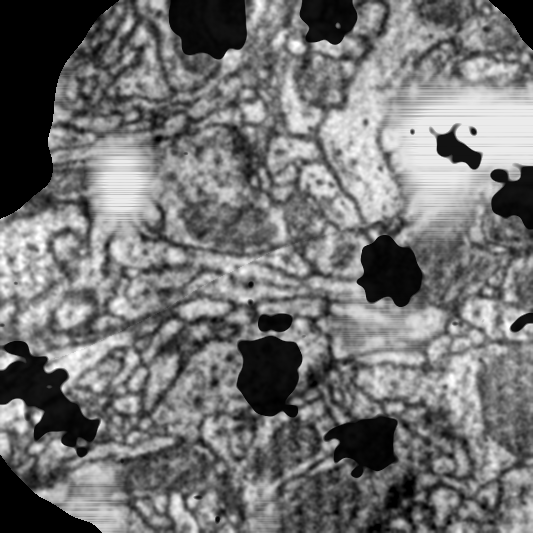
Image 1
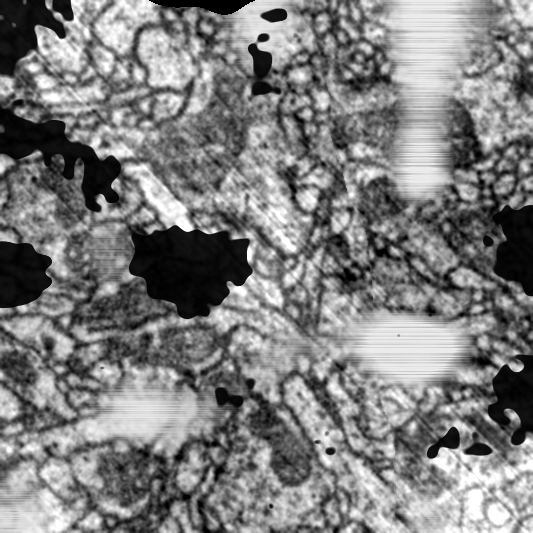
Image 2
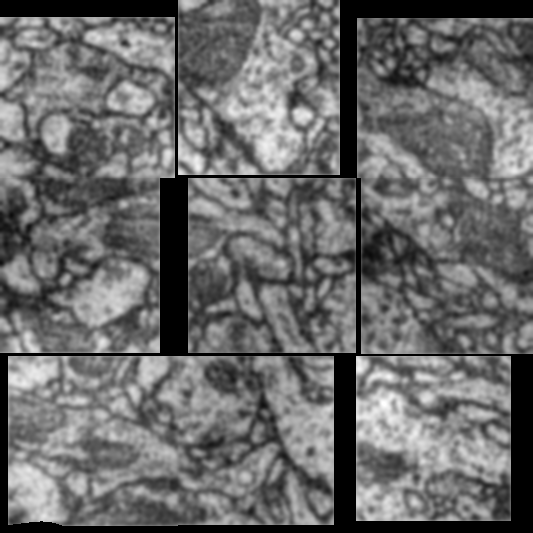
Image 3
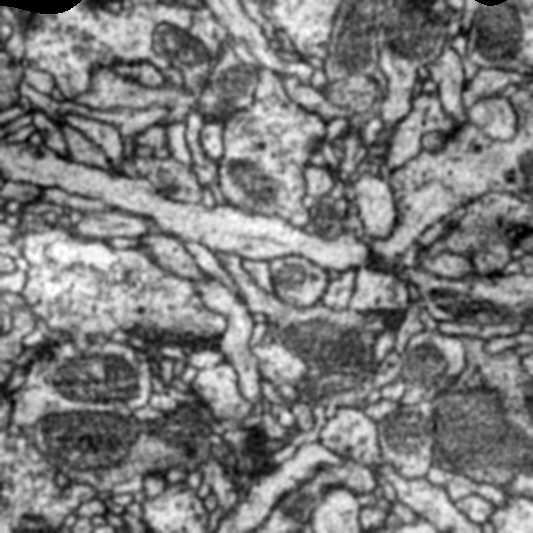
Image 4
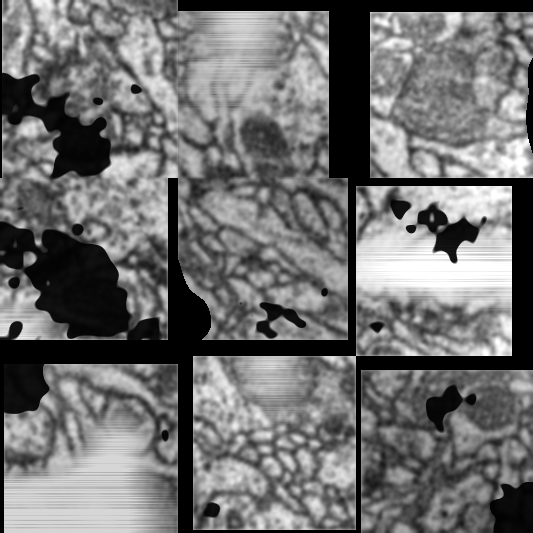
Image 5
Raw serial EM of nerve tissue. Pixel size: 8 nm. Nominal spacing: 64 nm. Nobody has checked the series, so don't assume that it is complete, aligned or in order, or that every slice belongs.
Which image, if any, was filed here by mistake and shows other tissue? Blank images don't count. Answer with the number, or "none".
none

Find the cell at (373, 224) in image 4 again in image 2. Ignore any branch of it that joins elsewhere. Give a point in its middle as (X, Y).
(190, 474)

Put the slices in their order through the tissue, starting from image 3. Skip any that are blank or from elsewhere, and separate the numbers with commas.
3, 2, 1, 5, 4

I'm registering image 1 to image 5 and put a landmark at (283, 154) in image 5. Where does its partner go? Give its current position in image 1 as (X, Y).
(240, 212)

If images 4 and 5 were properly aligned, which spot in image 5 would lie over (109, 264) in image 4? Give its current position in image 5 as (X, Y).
(300, 335)

